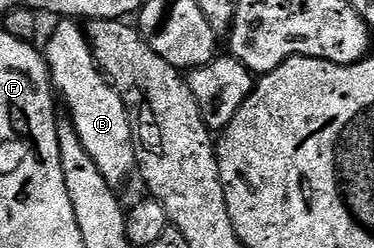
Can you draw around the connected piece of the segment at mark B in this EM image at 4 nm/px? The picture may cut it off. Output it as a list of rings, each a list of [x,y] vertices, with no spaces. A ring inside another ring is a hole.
[[[62,18],[58,23],[61,24],[54,29],[49,44],[43,47],[45,62],[49,65],[56,94],[63,103],[65,98],[65,103],[69,106],[68,116],[79,133],[79,139],[83,141],[83,149],[87,149],[87,153],[91,153],[91,161],[99,165],[99,173],[107,177],[113,188],[120,188],[120,183],[132,171],[134,174],[137,167],[137,149],[133,127],[129,124],[129,114],[119,93],[102,75],[82,24],[67,18]]]

